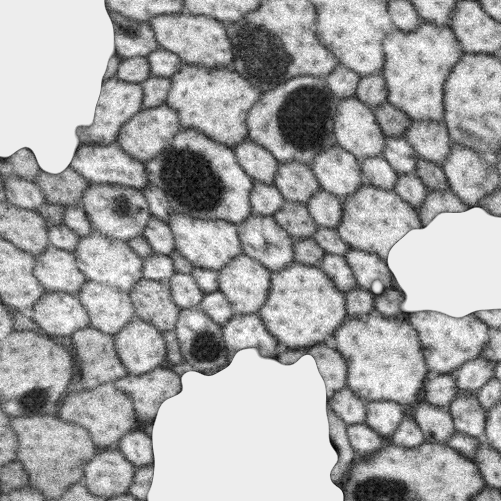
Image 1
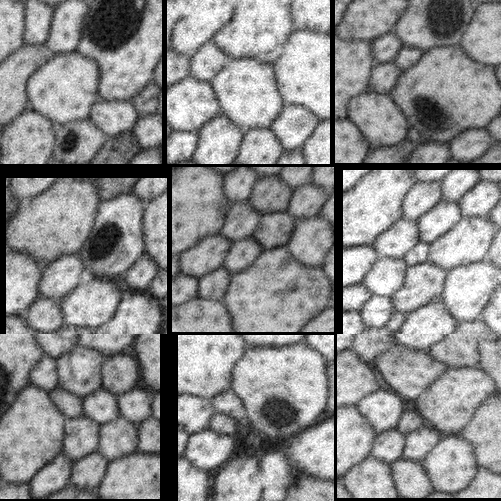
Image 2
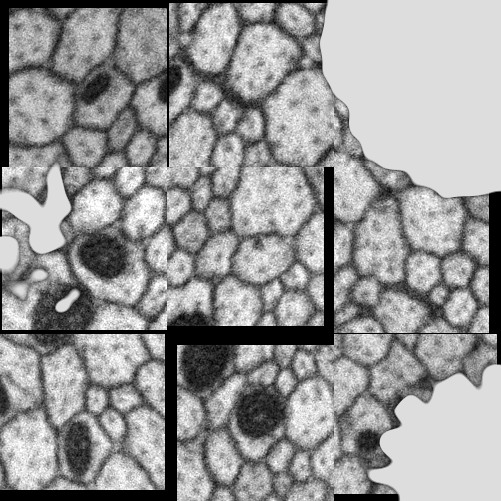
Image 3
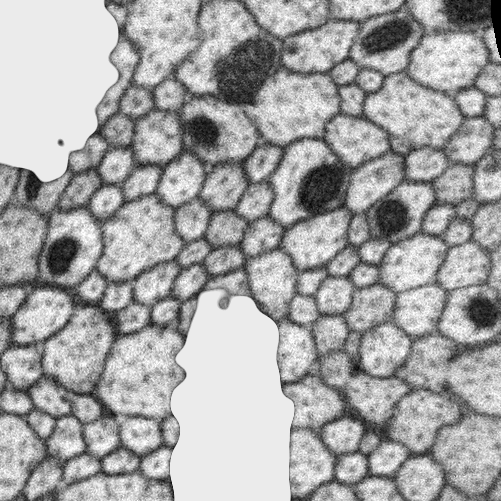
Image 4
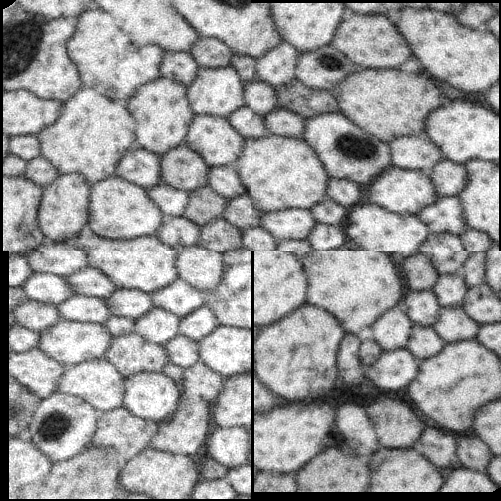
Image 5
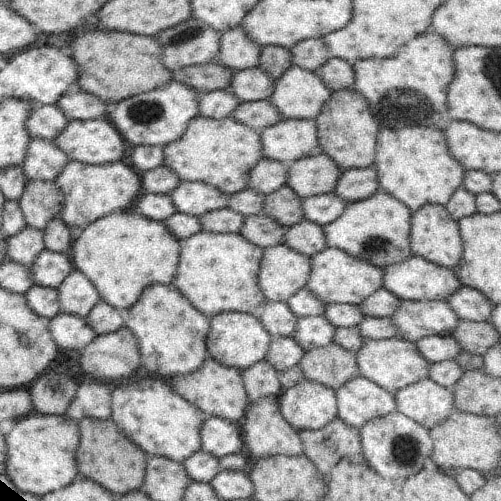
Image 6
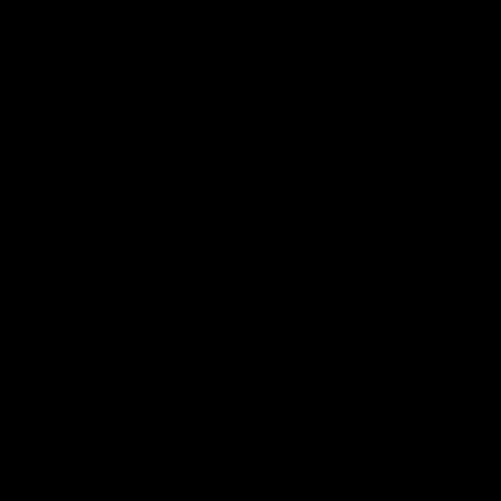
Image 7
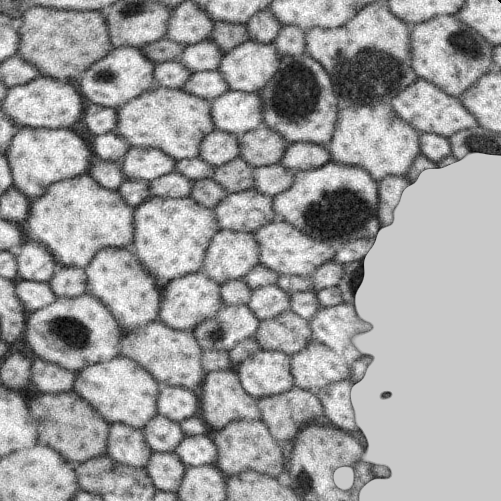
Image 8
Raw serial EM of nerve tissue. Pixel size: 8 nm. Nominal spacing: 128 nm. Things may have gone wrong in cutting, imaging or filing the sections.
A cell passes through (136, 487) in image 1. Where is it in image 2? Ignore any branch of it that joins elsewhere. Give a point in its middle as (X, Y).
(410, 479)

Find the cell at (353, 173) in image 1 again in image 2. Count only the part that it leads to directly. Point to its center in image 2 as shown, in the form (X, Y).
(218, 140)

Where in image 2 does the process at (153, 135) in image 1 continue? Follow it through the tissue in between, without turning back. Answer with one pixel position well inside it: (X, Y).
(382, 123)

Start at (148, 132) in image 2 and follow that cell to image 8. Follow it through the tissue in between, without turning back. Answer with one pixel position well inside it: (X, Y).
(204, 55)

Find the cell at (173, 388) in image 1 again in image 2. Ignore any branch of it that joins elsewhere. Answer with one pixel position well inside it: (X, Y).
(408, 373)

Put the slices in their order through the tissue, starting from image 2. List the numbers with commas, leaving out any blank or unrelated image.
2, 5, 6, 4, 3, 8, 1

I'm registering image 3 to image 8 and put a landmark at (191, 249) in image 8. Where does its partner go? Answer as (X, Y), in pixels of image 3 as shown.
(278, 209)

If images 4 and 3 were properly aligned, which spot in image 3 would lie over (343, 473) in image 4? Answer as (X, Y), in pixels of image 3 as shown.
(457, 268)

